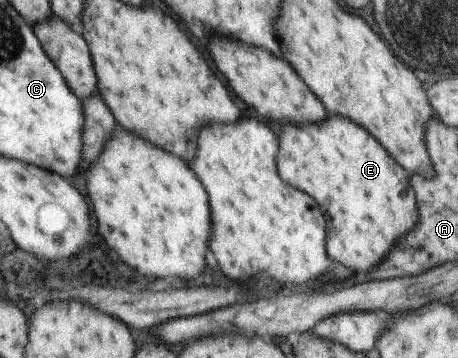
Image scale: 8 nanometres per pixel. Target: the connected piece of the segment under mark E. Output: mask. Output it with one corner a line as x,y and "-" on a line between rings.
325,117
323,121
319,123
303,123
303,125
293,125
293,123
285,123
281,127
281,153
277,153
277,169
281,169
281,177
285,177
285,181
289,181
291,185
297,185
297,189
305,189
305,193
309,193
309,197
319,205
321,213
323,213
323,219
325,219
325,249
327,249
327,255
331,259
335,259
337,263
343,263
345,267
351,267
355,273
361,273
361,271
367,271
365,267
367,265
377,265
379,259
385,257
385,253
389,251
389,247
403,235
407,233
415,221
417,221
417,207
415,207
415,195
407,183
407,175
405,171
387,155
387,151
359,125
355,125
353,121
345,119
345,117

